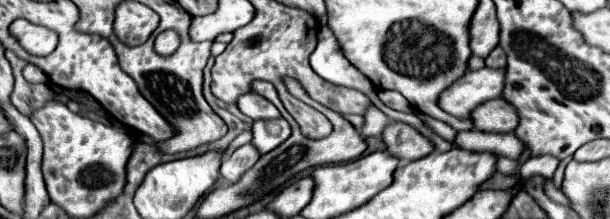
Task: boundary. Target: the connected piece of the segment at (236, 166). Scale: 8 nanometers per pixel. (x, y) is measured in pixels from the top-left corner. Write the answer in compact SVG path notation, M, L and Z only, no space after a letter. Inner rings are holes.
M243 144L241 148L237 148L231 158L223 160L221 164L221 176L227 180L227 182L237 182L257 160L259 160L259 152L253 144Z

